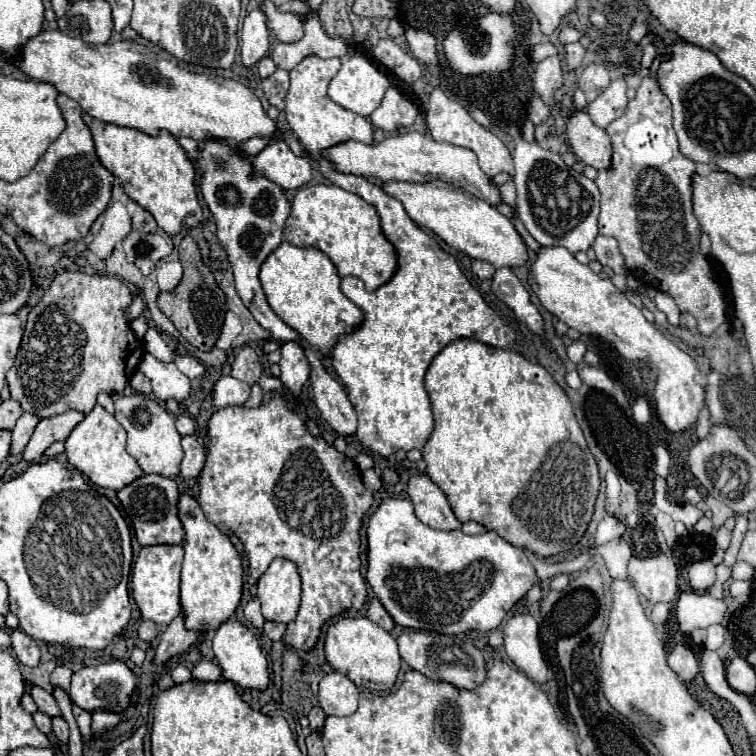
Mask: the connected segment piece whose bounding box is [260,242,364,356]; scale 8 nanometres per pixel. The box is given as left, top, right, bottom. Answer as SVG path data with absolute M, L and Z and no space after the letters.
M282 242L262 264L260 268L260 282L264 288L264 294L268 298L268 304L272 306L272 310L290 326L294 328L308 344L316 346L320 350L322 356L330 354L330 350L336 346L338 338L342 334L350 334L354 332L362 322L364 322L364 312L352 304L340 290L340 276L334 268L334 264L330 262L330 258L316 250L316 248L296 248L288 242Z

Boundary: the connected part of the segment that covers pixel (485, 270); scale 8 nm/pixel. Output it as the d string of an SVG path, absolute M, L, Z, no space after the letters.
M474 260L472 262L472 272L480 278L480 280L490 280L496 272L496 268L490 262L482 262L482 260Z

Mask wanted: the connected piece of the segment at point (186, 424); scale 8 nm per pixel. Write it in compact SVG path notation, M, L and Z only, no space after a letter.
M178 416L176 418L176 428L182 436L190 436L190 434L194 434L194 420L190 416Z

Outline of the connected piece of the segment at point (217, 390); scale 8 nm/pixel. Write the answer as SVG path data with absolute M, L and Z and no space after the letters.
M222 376L214 384L214 396L212 402L216 408L226 408L226 406L240 406L248 400L250 396L250 384L234 380L232 376Z

